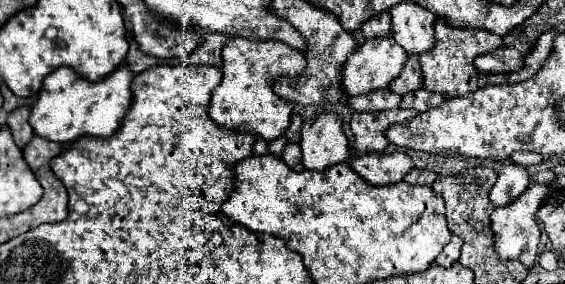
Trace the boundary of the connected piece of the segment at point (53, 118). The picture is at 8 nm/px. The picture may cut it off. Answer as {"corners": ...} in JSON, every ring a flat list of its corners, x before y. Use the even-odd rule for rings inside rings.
{"corners":[[121,65,121,69,113,73,113,77,105,77,105,81,99,81,97,85,85,81,83,77,77,77,73,69,57,69,49,77,45,77,39,97,31,107,29,125,33,127,35,135,55,143,73,143,85,135,109,137,121,125,125,109,129,109,131,81,133,73,129,73,125,65]]}

